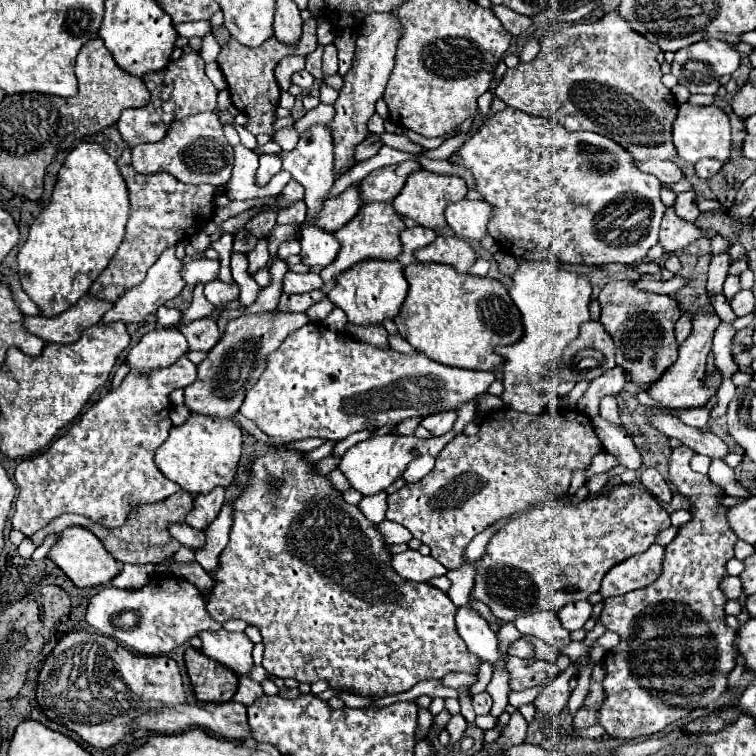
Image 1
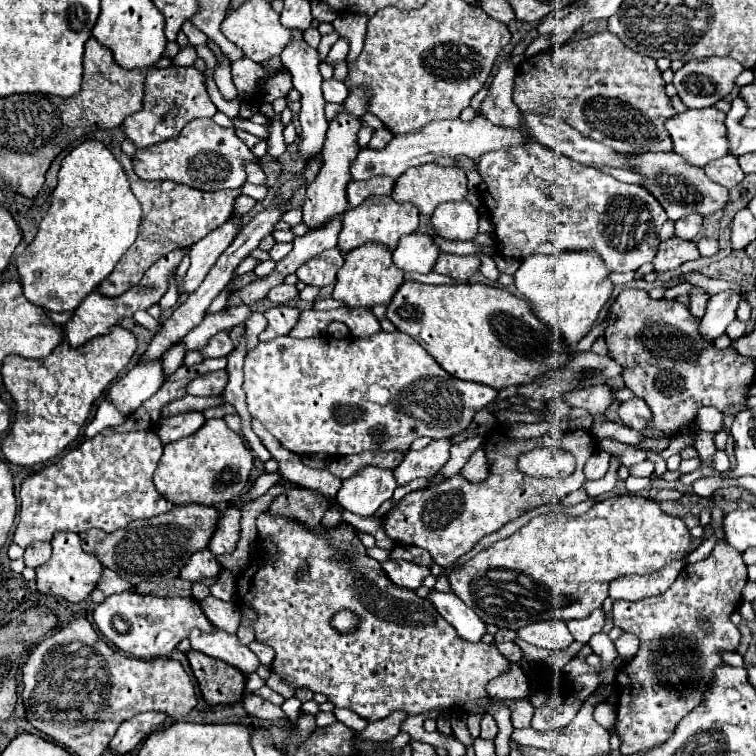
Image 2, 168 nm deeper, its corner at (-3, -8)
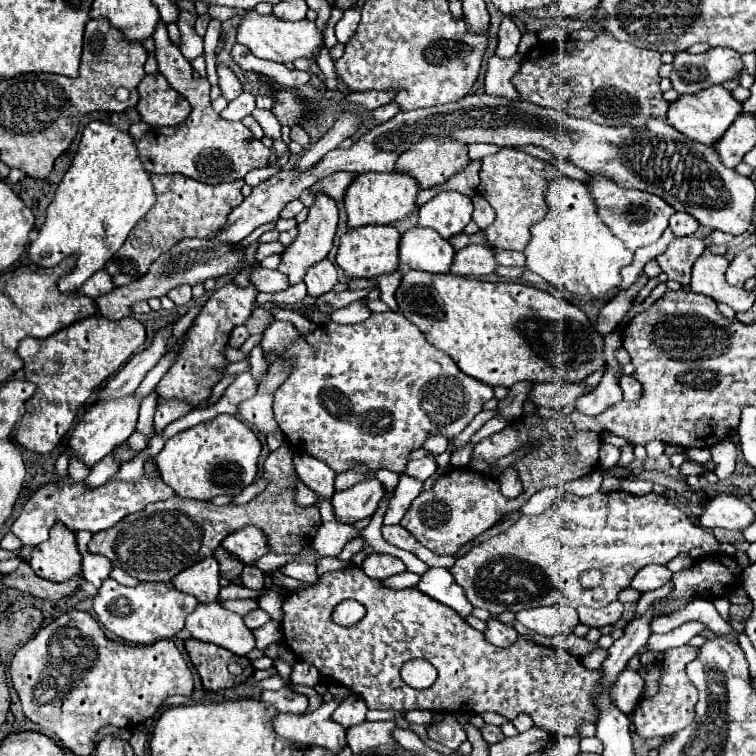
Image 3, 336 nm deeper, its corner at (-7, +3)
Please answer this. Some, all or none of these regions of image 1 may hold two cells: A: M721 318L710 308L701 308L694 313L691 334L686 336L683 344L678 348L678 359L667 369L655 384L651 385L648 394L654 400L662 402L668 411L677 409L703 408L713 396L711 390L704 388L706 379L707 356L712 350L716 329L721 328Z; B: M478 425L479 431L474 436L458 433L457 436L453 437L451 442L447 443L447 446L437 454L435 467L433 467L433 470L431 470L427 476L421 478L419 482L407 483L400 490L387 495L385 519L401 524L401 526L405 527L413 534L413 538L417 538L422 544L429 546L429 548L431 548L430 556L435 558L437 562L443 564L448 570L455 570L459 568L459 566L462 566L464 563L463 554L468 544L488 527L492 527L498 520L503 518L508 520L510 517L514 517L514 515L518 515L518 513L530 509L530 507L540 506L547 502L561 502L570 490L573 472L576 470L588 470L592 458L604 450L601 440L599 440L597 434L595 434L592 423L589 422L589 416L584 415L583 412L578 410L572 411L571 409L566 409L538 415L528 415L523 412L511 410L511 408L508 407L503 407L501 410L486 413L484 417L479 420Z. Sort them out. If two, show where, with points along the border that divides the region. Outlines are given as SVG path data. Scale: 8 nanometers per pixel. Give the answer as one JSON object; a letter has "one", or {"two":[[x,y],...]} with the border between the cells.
{"A":"one","B":"one"}

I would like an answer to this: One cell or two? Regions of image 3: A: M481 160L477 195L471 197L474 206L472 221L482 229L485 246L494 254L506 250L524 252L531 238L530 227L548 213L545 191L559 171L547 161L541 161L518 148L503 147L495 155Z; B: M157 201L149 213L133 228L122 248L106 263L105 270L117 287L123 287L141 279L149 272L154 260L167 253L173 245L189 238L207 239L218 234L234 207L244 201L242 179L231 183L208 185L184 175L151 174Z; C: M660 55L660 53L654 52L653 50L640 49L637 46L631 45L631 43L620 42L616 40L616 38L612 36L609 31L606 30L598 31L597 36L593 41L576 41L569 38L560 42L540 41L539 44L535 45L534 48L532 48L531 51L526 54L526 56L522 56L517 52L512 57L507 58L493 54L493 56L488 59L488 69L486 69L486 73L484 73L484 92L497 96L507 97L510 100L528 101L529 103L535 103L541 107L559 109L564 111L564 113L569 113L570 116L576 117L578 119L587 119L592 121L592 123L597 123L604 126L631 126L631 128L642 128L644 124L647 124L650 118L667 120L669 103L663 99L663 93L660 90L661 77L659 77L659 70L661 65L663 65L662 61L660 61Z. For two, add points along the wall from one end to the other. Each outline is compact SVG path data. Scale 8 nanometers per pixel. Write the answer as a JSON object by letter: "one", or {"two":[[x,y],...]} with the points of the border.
{"A":{"two":[[477,194],[494,211],[493,220],[482,230]]},"B":"one","C":{"two":[[523,56],[519,68],[510,80],[512,88],[520,99]]}}

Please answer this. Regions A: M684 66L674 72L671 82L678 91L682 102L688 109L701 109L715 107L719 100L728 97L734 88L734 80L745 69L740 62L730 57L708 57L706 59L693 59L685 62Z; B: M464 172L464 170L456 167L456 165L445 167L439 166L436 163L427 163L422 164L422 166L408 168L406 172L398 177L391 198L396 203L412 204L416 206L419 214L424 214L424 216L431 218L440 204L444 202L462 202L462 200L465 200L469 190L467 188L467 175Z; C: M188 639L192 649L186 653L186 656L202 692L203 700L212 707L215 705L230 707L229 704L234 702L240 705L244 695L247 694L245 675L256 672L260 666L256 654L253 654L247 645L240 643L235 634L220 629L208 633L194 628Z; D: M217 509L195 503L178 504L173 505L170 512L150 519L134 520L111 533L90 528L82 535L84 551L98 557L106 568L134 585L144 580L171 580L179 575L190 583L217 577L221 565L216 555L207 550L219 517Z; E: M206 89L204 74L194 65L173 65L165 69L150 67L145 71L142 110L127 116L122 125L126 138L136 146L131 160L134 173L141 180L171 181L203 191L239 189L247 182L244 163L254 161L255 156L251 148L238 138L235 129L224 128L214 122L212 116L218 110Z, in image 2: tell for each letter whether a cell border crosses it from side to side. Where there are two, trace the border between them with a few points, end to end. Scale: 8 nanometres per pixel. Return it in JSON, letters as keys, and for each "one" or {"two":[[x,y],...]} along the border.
{"A":"one","B":"one","C":{"two":[[192,649],[201,651],[209,657],[221,659],[245,674]]},"D":{"two":[[206,549],[196,551],[185,562],[179,572],[180,574]]},"E":{"two":[[211,118],[197,117],[192,119],[173,137],[137,149]]}}

